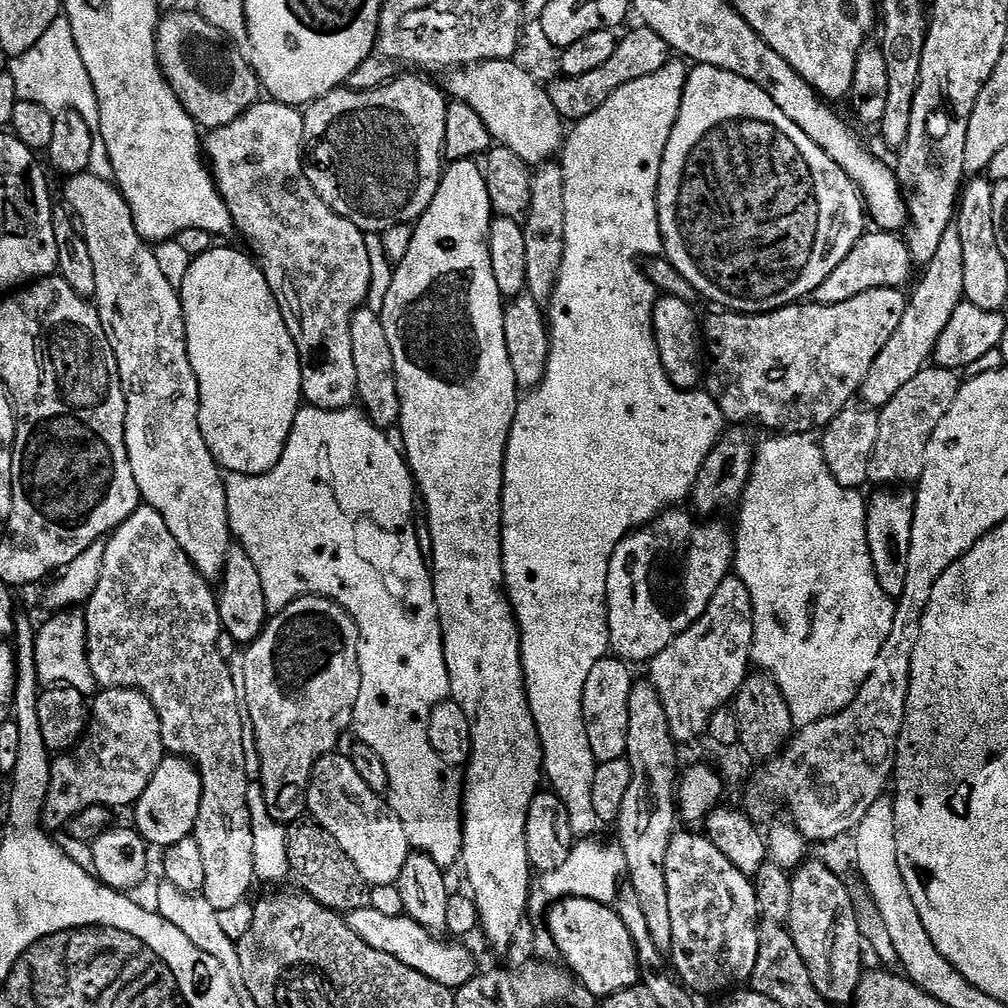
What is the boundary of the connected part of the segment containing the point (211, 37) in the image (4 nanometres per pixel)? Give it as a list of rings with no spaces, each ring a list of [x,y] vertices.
[[[165,11],[160,18],[160,24],[156,28],[156,53],[160,62],[160,69],[168,84],[174,90],[174,94],[182,102],[182,106],[195,120],[201,129],[211,130],[221,128],[250,110],[252,104],[261,99],[262,89],[260,80],[256,77],[249,57],[244,56],[226,39],[220,29],[206,22],[206,18],[199,11],[192,12],[168,12]]]

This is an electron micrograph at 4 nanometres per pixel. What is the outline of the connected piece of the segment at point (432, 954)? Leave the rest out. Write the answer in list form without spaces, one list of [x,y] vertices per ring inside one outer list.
[[[372,907],[354,910],[347,913],[348,925],[358,934],[368,946],[374,946],[374,950],[382,950],[382,954],[390,954],[402,962],[402,966],[410,966],[410,970],[418,970],[418,974],[426,974],[434,982],[450,989],[461,988],[466,982],[470,982],[473,976],[477,975],[476,960],[472,957],[472,952],[467,948],[464,942],[448,942],[452,944],[443,944],[443,939],[437,938],[427,928],[423,928],[418,922],[414,922],[410,917],[402,915],[398,918],[390,918],[386,914],[378,914],[378,910]]]

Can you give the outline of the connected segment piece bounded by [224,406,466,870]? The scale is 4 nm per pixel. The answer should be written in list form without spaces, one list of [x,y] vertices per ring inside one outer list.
[[[311,406],[301,407],[300,412],[294,418],[294,426],[290,438],[284,447],[282,458],[275,464],[269,472],[263,472],[260,476],[243,476],[237,472],[231,473],[225,479],[224,489],[226,490],[226,506],[228,507],[228,521],[232,527],[232,535],[238,541],[239,547],[246,550],[246,554],[250,554],[250,562],[254,562],[254,566],[258,566],[258,574],[262,577],[262,590],[266,590],[266,606],[269,613],[275,614],[281,612],[288,604],[293,604],[298,598],[303,596],[324,596],[328,600],[333,600],[335,604],[342,605],[347,612],[354,618],[354,622],[360,631],[361,646],[360,646],[360,669],[364,677],[362,678],[362,690],[358,694],[358,702],[354,706],[354,718],[352,719],[354,725],[354,733],[373,752],[374,755],[380,759],[380,764],[384,767],[384,772],[388,775],[388,796],[386,792],[387,803],[392,805],[392,812],[402,822],[402,826],[406,830],[411,847],[417,852],[425,852],[430,858],[434,858],[434,862],[438,862],[438,866],[445,870],[451,870],[452,867],[457,867],[458,861],[461,859],[464,851],[464,790],[466,787],[465,781],[462,779],[461,773],[457,769],[449,768],[447,764],[442,762],[442,758],[434,750],[434,746],[430,746],[430,738],[428,737],[428,727],[430,726],[430,718],[432,711],[441,704],[443,700],[451,697],[450,690],[450,674],[446,670],[446,654],[444,653],[444,635],[442,634],[442,626],[440,625],[440,611],[438,610],[438,602],[436,601],[436,587],[432,585],[432,574],[430,571],[430,564],[424,558],[422,550],[419,548],[418,534],[416,533],[417,516],[416,504],[418,508],[418,489],[416,487],[415,479],[412,475],[412,469],[408,466],[408,461],[401,449],[398,447],[395,439],[388,440],[389,433],[385,429],[380,428],[366,413],[359,407],[353,406],[351,408],[339,408],[338,410],[322,410],[321,408],[314,408]]]

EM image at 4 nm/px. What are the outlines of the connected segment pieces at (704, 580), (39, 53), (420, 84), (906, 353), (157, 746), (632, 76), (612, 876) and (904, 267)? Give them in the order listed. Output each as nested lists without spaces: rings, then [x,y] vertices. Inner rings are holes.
[[[677,506],[661,512],[656,519],[642,528],[630,532],[614,550],[610,558],[610,574],[608,575],[608,642],[611,651],[619,659],[633,665],[650,662],[678,634],[682,634],[710,606],[710,598],[714,598],[714,590],[722,586],[734,568],[736,559],[736,541],[733,533],[720,522],[701,522],[691,511],[683,512]]]
[[[62,14],[57,20],[50,22],[50,30],[46,30],[46,34],[42,34],[42,38],[38,38],[38,42],[34,42],[30,50],[26,50],[26,54],[11,57],[10,71],[19,99],[38,102],[38,106],[46,106],[46,110],[50,110],[53,114],[60,114],[65,110],[77,112],[88,123],[93,132],[88,171],[103,180],[112,180],[114,166],[110,162],[110,150],[106,150],[106,142],[99,132],[98,98],[90,82],[86,62],[82,62],[78,42],[74,42],[74,30],[67,16]]]
[[[416,76],[397,78],[391,83],[381,85],[380,88],[362,90],[356,92],[354,89],[341,86],[335,92],[326,94],[320,100],[307,105],[303,109],[304,117],[304,173],[306,178],[310,178],[310,186],[342,218],[354,222],[360,231],[365,234],[382,234],[388,228],[393,228],[399,224],[412,224],[419,220],[421,214],[434,202],[434,194],[440,185],[440,177],[443,176],[446,167],[446,157],[444,155],[444,143],[446,142],[446,114],[450,103],[449,97],[443,91],[440,92],[428,80],[419,80]]]
[[[953,221],[942,234],[937,253],[923,269],[923,276],[916,290],[909,297],[906,312],[898,324],[893,337],[882,346],[882,354],[874,358],[866,382],[862,382],[859,399],[873,410],[882,409],[906,382],[911,382],[919,372],[929,367],[935,357],[936,344],[958,306],[965,301],[964,255],[960,228]],[[864,399],[864,400],[863,400]]]
[[[136,688],[103,689],[91,701],[90,719],[84,739],[71,752],[57,755],[52,760],[50,788],[47,791],[47,802],[43,804],[41,825],[45,831],[55,832],[54,830],[65,827],[68,821],[78,814],[82,814],[82,810],[86,810],[90,806],[119,810],[119,808],[126,807],[127,804],[128,807],[135,805],[146,790],[146,786],[150,786],[150,778],[154,778],[154,770],[158,770],[165,755],[160,716],[156,713],[151,698]]]
[[[636,26],[633,32],[621,35],[616,42],[614,55],[606,61],[606,66],[598,66],[598,70],[590,70],[590,74],[577,76],[561,75],[547,85],[550,102],[554,102],[554,110],[568,122],[584,120],[598,106],[602,106],[622,86],[630,82],[638,82],[638,78],[650,78],[650,74],[658,74],[662,66],[666,66],[670,59],[670,49],[666,38],[654,34],[654,30],[643,26]]]
[[[580,838],[572,845],[566,862],[558,870],[543,873],[538,880],[538,890],[551,902],[567,900],[568,897],[590,898],[594,902],[615,905],[625,875],[624,852],[619,843],[599,844],[596,838]]]
[[[868,230],[861,236],[860,241],[830,270],[830,278],[822,282],[812,291],[811,303],[822,306],[834,306],[838,302],[850,302],[850,298],[858,298],[866,290],[879,288],[905,287],[904,283],[912,276],[914,261],[907,243],[897,233],[883,230]],[[900,239],[900,240],[899,240]]]

